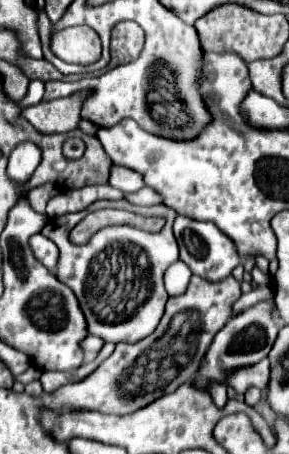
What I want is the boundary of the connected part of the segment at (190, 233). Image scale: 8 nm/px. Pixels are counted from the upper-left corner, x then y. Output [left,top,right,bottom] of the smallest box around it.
[173,214,241,282]

